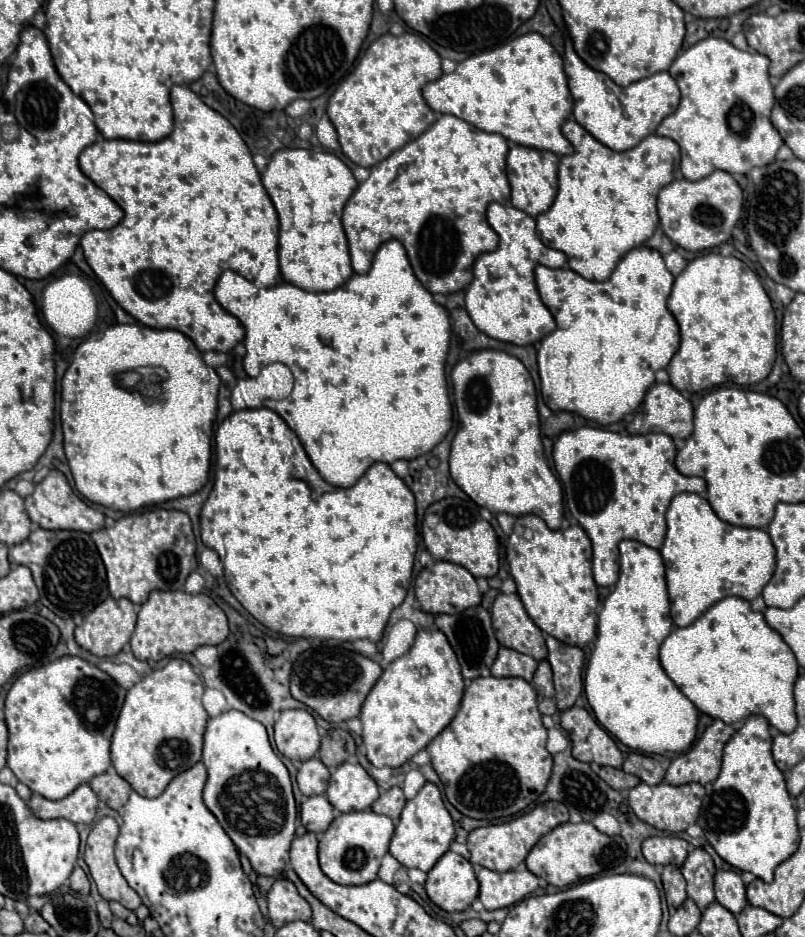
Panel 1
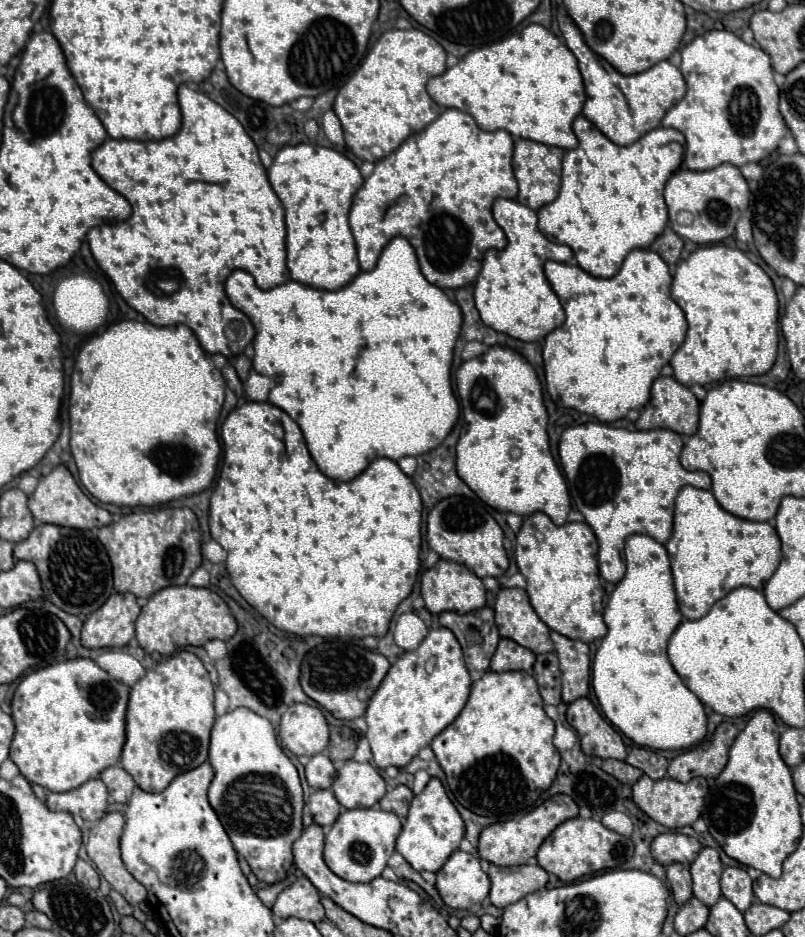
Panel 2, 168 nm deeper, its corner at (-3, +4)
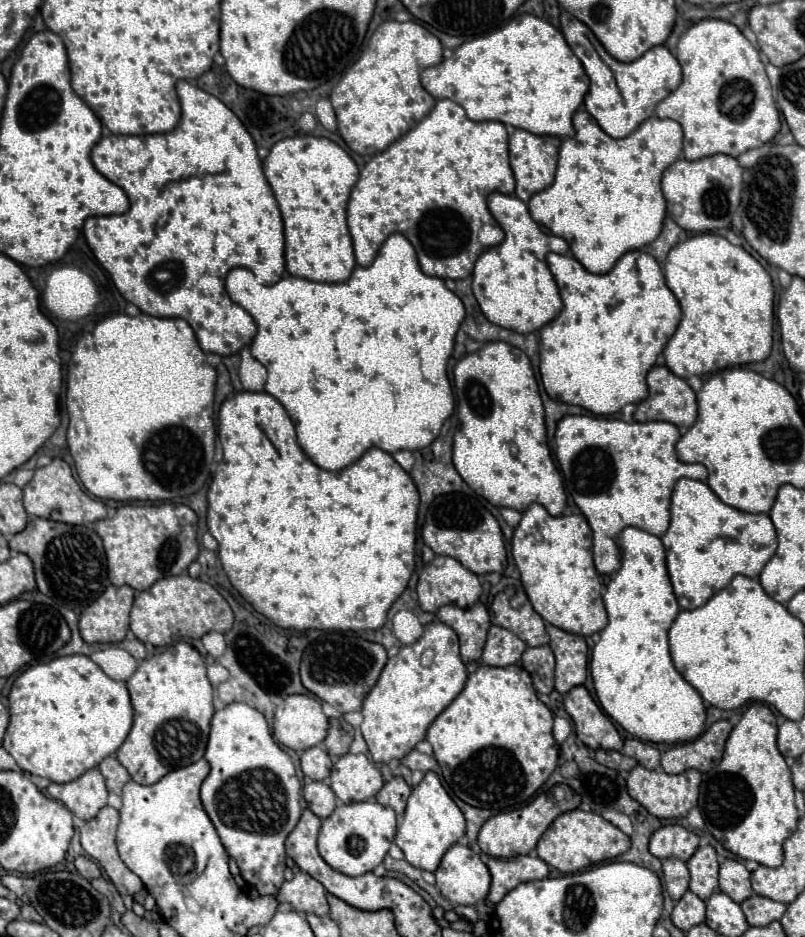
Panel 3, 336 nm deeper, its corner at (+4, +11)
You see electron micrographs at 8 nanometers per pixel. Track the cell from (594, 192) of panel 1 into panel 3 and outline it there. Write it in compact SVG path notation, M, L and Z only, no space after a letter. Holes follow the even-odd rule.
M577 110L573 124L577 134L559 148L555 182L533 194L527 206L539 228L565 238L589 272L607 274L625 252L639 250L659 236L667 214L661 174L681 158L683 130L675 120L653 116L627 138L613 140L587 110Z

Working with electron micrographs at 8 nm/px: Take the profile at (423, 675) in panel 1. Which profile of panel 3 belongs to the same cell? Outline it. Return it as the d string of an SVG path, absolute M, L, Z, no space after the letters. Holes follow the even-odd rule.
M443 622L427 624L423 636L415 644L403 646L395 658L387 660L377 684L371 688L371 692L363 700L361 734L369 746L373 762L387 764L393 758L401 760L403 756L407 756L417 746L417 742L421 742L425 738L429 724L463 690L465 680L467 680L467 670L465 670L465 664L461 662L459 642L457 642L457 634L453 632L453 628L449 628Z

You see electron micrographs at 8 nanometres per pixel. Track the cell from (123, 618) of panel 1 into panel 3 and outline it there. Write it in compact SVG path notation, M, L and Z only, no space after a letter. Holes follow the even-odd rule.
M109 586L79 620L81 638L93 642L121 642L129 630L129 612L135 590L129 586Z

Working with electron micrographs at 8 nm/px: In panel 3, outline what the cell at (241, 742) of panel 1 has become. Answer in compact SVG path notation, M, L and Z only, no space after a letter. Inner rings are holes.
M229 704L215 712L205 760L209 762L211 772L201 786L201 802L221 838L221 844L237 862L239 872L249 886L253 886L261 896L275 896L285 882L285 838L301 818L301 784L295 774L293 760L275 744L265 716L247 704Z

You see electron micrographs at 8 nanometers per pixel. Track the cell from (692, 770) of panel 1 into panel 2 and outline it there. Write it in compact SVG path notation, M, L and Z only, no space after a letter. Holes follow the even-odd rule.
M720 723L714 735L696 747L680 753L670 761L668 777L686 783L694 777L716 777L726 767L728 749L734 743L738 729L732 723Z

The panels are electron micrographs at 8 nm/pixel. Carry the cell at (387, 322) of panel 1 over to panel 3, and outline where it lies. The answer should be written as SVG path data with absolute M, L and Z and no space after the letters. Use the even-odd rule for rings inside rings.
M395 232L393 236L389 236L385 240L385 244L381 246L381 250L377 252L375 260L371 266L357 266L357 270L351 274L351 278L347 282L339 282L339 284L319 284L319 282L309 282L303 278L283 278L273 286L263 286L257 284L253 278L253 272L249 272L247 268L233 268L227 278L225 278L225 286L227 292L231 296L231 300L235 304L239 304L241 308L245 308L255 324L257 324L257 336L253 338L251 344L251 352L253 356L267 368L269 378L267 384L264 386L265 392L269 392L271 396L275 396L283 408L287 410L289 418L295 424L297 430L297 440L299 446L303 448L303 452L323 470L343 470L345 466L353 464L355 460L361 458L361 454L369 448L381 448L389 454L395 454L399 450L419 450L429 446L441 432L443 422L453 414L455 409L455 400L453 397L453 390L449 384L447 374L447 365L449 356L453 354L453 346L455 346L455 334L465 318L465 306L461 302L461 298L457 294L453 294L445 282L437 276L427 276L421 272L421 266L417 262L415 250L411 246L411 242Z

